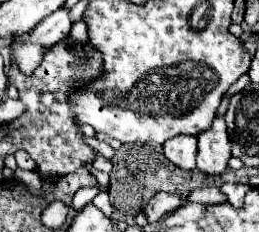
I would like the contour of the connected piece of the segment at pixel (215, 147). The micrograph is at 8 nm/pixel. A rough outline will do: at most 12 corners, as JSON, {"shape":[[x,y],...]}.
{"shape":[[224,117],[198,135],[196,167],[220,175],[232,147]]}

